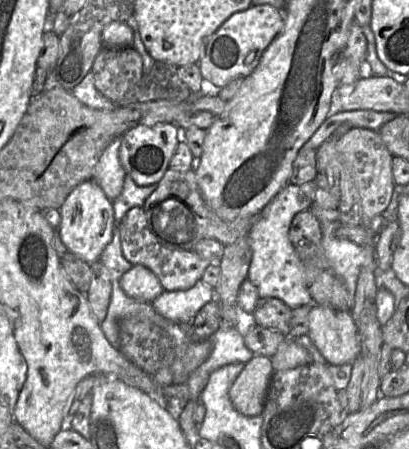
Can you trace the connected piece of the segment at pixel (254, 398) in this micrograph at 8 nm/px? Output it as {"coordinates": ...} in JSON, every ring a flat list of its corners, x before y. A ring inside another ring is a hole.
{"coordinates":[[255,355,248,361,229,390,234,408,244,416,263,414,271,378,271,357]]}

